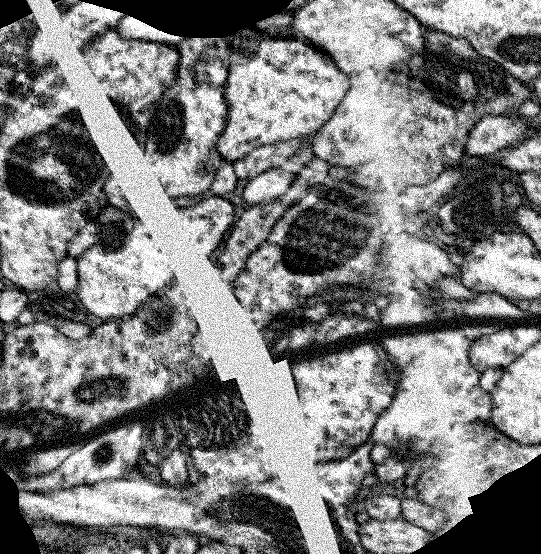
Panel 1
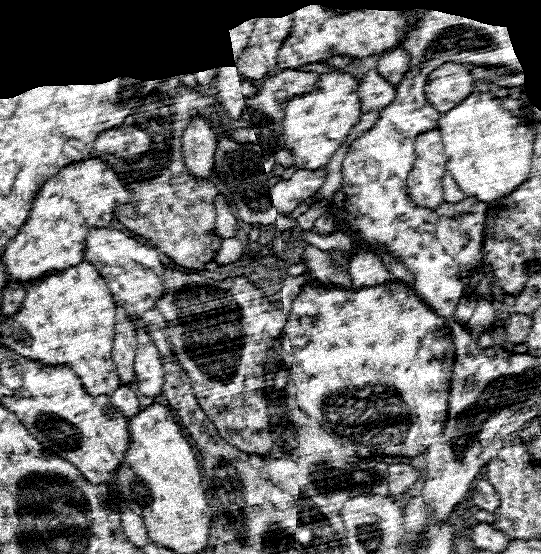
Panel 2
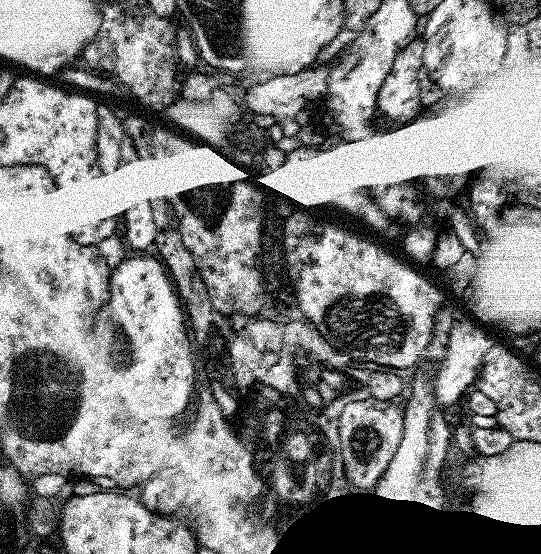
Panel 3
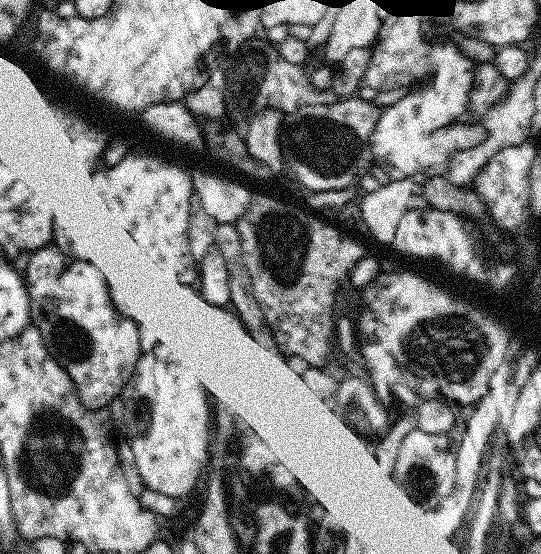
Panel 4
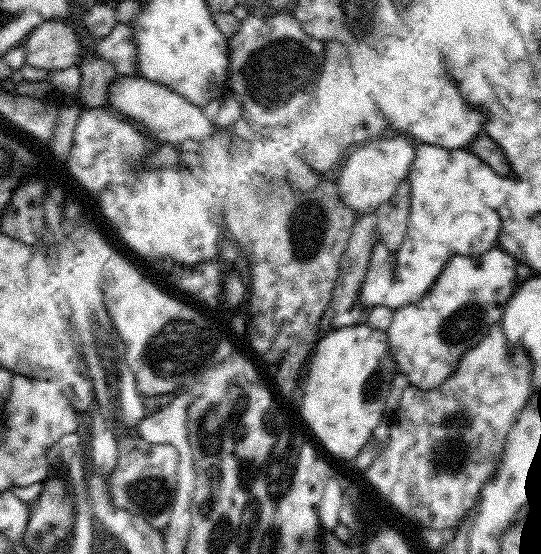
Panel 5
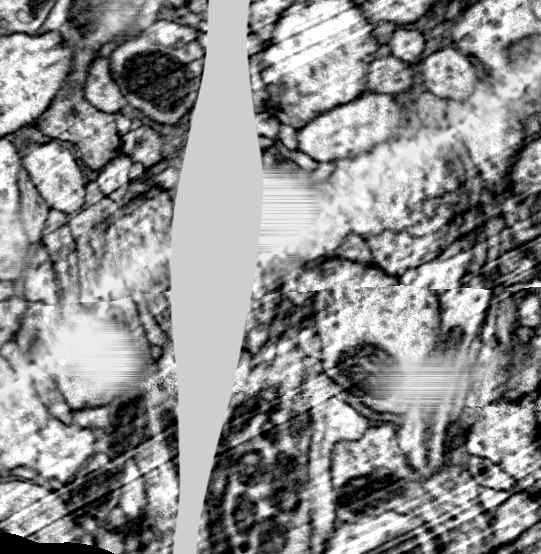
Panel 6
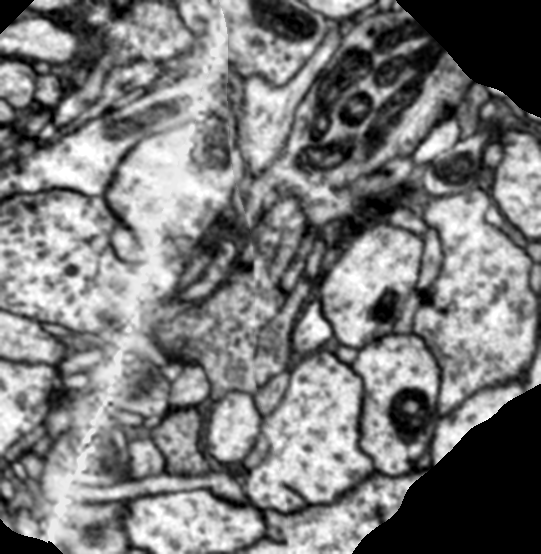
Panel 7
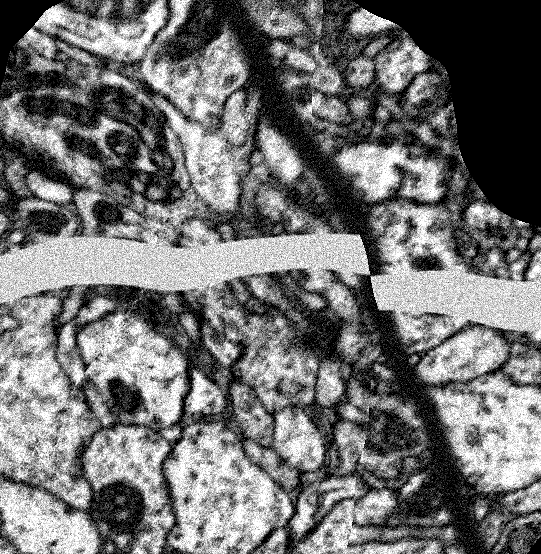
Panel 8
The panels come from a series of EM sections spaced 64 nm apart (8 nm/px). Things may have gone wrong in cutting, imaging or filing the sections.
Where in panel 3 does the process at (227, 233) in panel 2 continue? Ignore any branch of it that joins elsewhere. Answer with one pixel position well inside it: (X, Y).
(188, 56)

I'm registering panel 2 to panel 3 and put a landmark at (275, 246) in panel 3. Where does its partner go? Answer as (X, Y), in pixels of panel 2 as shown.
(281, 396)

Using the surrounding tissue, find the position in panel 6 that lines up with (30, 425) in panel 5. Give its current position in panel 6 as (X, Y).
(515, 449)

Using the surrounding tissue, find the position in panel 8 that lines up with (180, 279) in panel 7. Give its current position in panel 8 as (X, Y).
(335, 279)

